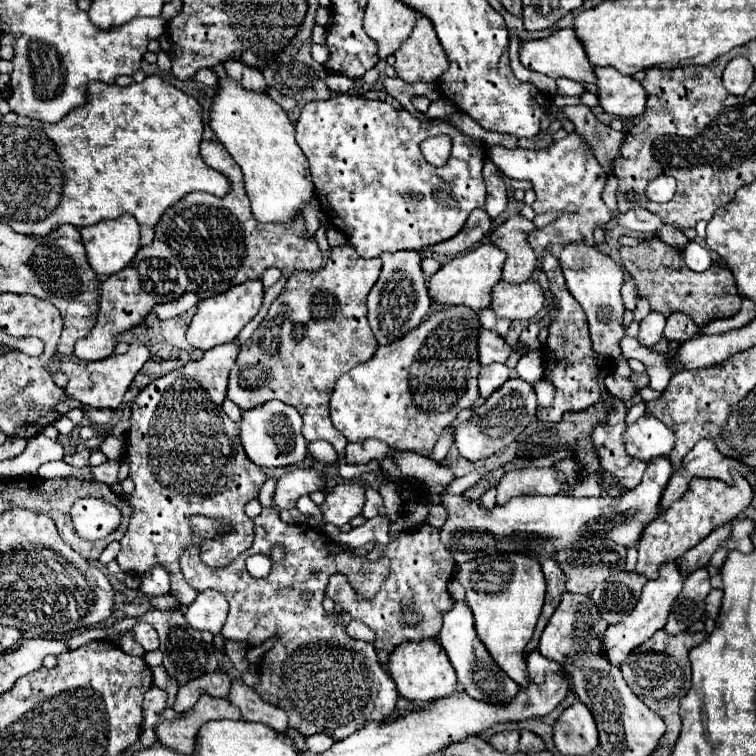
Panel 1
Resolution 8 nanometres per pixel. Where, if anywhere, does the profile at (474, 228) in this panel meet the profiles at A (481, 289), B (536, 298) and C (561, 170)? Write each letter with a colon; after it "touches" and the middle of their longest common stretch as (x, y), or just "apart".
A: touches (467, 250)
B: apart
C: apart

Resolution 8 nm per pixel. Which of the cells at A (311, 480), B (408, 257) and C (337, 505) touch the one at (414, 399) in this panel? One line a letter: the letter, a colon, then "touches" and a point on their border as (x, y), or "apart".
A: apart
B: touches (409, 332)
C: apart

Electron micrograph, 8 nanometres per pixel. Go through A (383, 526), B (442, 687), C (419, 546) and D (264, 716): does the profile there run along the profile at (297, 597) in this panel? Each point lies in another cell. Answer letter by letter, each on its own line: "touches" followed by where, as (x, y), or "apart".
A: touches (336, 542)
B: touches (392, 680)
C: touches (329, 578)
D: touches (272, 704)

